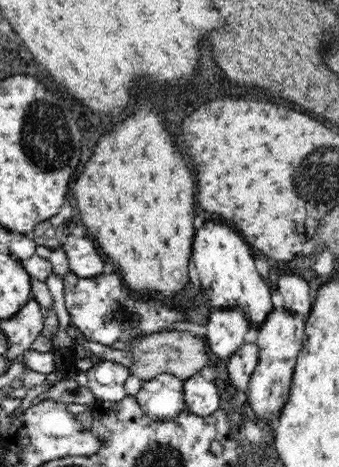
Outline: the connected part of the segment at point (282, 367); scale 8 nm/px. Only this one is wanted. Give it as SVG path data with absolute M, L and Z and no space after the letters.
M274 308L268 320L262 324L258 331L257 341L259 348L258 364L252 374L249 386L246 389L247 400L250 406L254 406L254 412L258 418L276 422L282 415L283 407L286 406L287 396L291 392L291 382L294 378L293 372L303 347L305 335L305 322L302 315L292 313L288 309L278 310Z

